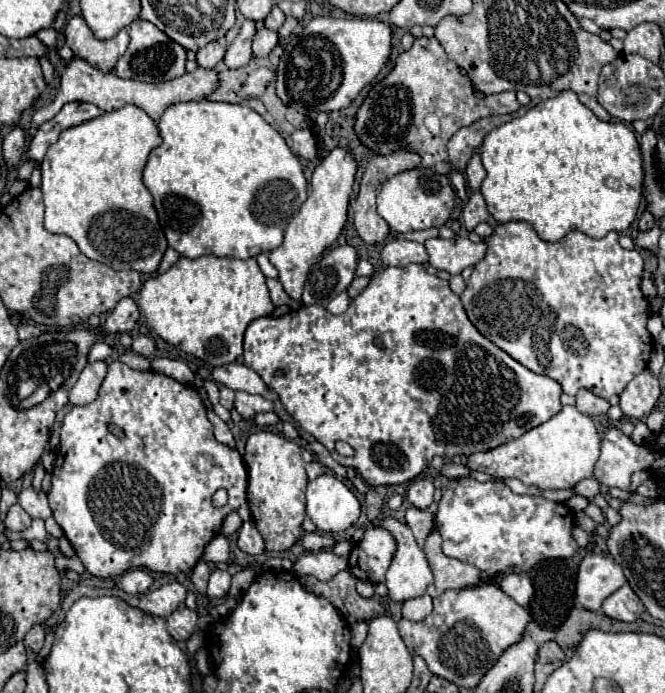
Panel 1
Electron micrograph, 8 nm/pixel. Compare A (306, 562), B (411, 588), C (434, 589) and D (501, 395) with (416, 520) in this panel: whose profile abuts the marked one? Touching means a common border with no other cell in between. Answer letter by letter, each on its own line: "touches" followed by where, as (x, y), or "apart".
A: apart
B: touches (412, 534)
C: touches (427, 536)
D: apart

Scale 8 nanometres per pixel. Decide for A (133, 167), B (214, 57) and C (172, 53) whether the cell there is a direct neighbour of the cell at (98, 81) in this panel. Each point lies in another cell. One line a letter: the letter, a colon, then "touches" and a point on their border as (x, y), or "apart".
A: touches (137, 107)
B: touches (206, 67)
C: touches (147, 81)

